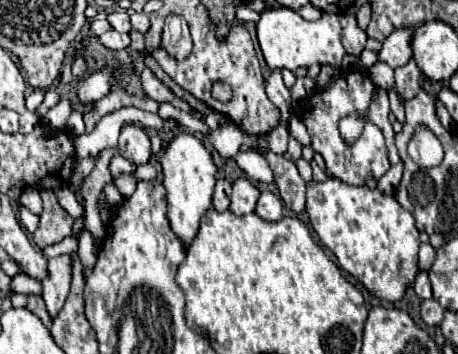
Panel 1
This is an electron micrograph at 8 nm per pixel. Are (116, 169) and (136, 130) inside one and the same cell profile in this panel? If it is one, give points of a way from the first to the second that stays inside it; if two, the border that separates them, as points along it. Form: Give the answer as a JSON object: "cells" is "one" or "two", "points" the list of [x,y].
{"cells":"two","points":[[117,154],[122,155],[124,159],[127,159],[128,161],[135,163],[137,166]]}

